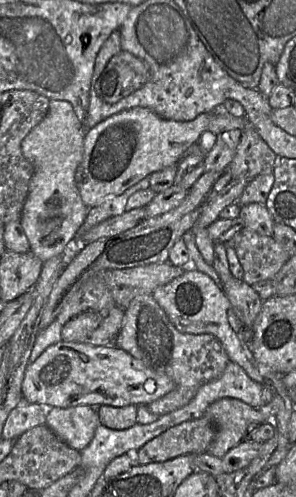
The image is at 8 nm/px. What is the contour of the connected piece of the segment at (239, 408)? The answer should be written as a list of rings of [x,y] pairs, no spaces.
[[[236,398],[214,402],[206,409],[205,416],[215,427],[215,437],[207,452],[221,459],[246,438],[253,426],[266,421],[258,408]]]

